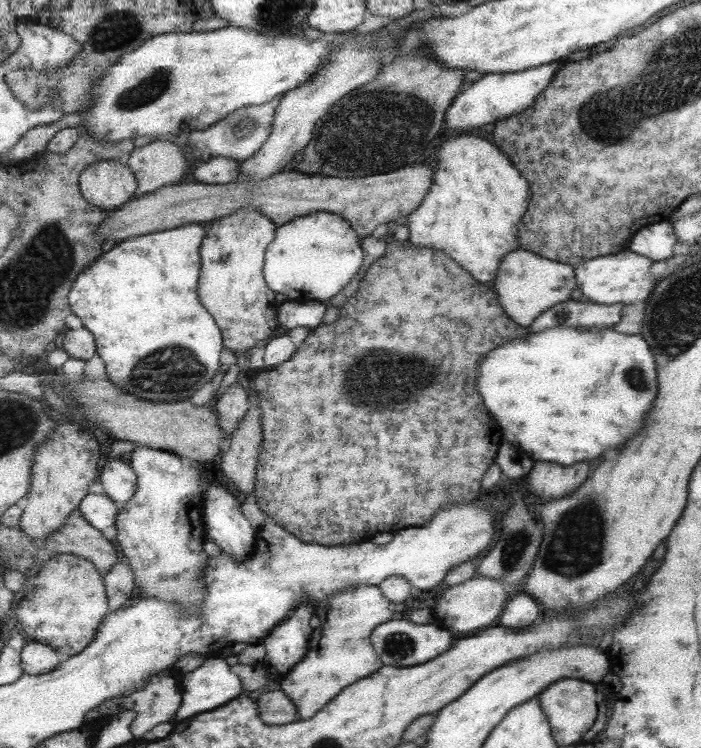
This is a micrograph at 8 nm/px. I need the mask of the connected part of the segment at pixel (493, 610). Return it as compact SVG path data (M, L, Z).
M473 575L469 580L465 580L463 584L447 588L441 598L436 601L432 608L437 620L435 623L439 623L441 628L455 630L455 632L459 632L459 628L463 628L463 632L467 632L467 630L489 626L493 620L497 620L501 611L503 611L503 606L506 604L503 584L497 582L497 580L483 578L483 576L478 575Z

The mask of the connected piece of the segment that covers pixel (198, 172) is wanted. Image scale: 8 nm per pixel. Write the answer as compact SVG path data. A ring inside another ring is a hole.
M215 157L193 171L194 182L203 184L229 184L241 179L240 164L229 158Z

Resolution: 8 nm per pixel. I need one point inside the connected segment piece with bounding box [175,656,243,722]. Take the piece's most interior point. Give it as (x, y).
(212, 684)

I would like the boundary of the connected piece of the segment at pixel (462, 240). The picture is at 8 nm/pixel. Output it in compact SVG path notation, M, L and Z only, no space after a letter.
M461 134L441 143L435 154L433 182L426 198L407 215L407 242L421 248L434 248L448 254L462 265L480 283L490 284L498 274L502 258L508 252L520 248L518 243L519 224L530 202L530 188L523 176L511 166L494 142L486 142L475 136Z

